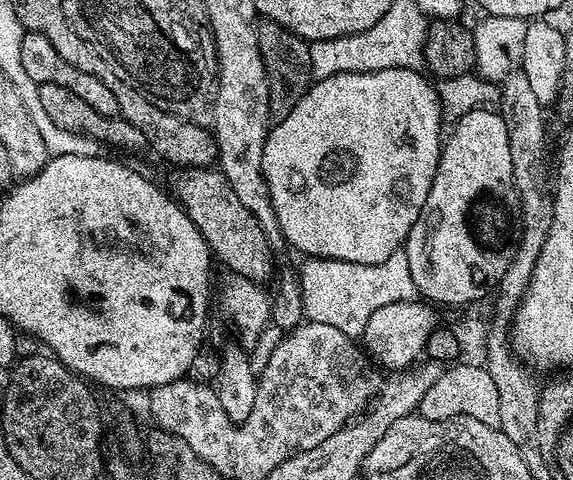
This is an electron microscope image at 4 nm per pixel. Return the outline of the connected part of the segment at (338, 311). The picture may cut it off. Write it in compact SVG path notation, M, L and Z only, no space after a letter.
M402 250L377 264L327 260L321 256L303 262L298 279L305 317L314 322L326 322L326 326L334 326L353 338L363 337L366 322L370 322L374 310L390 306L390 302L406 302L418 296L414 278L410 278L410 262Z

